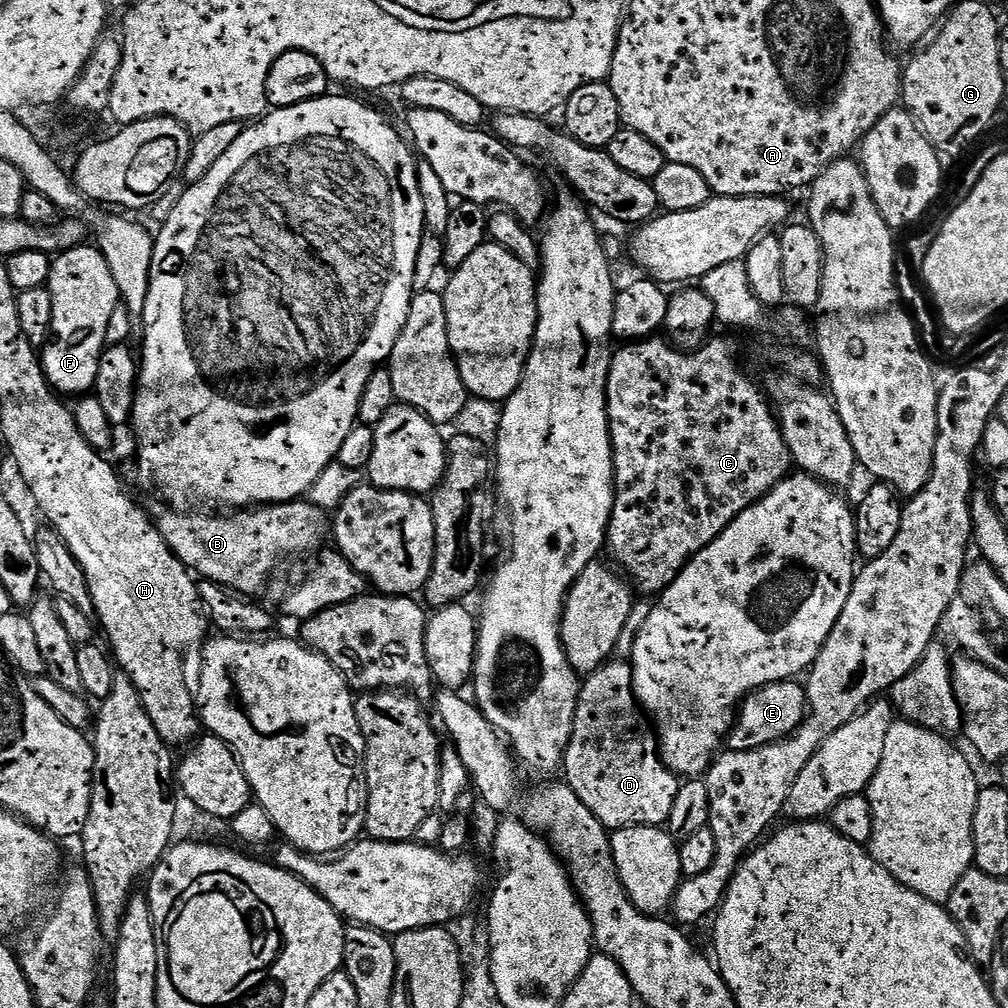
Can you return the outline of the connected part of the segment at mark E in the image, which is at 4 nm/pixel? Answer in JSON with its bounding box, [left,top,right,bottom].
[726,679,810,752]

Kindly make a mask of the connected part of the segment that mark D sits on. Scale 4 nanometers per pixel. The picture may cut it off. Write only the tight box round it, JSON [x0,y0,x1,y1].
[562,659,682,830]

